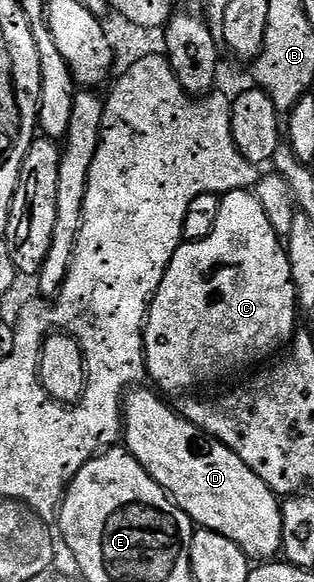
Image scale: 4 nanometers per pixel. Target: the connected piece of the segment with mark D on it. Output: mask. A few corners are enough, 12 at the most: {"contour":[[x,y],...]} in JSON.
{"contour":[[161,393],[124,399],[125,449],[195,527],[251,560],[282,502]]}

